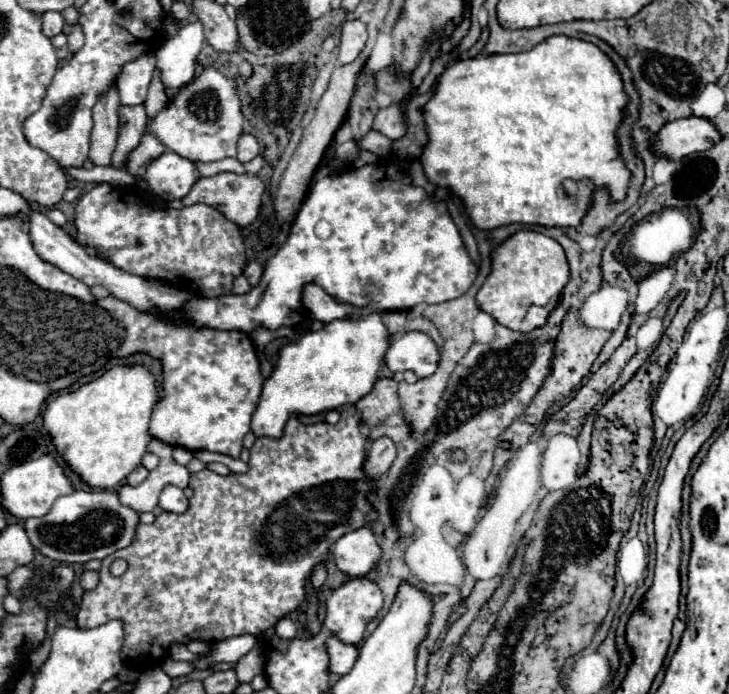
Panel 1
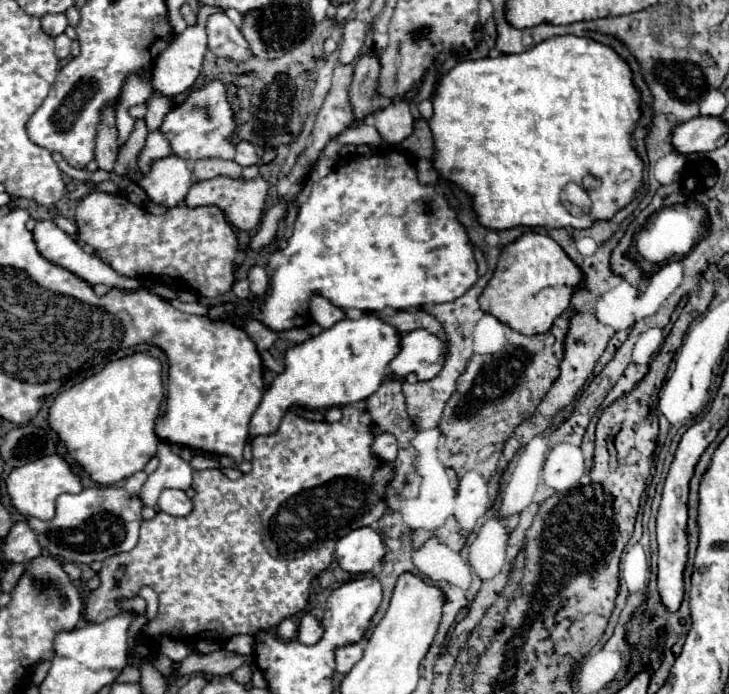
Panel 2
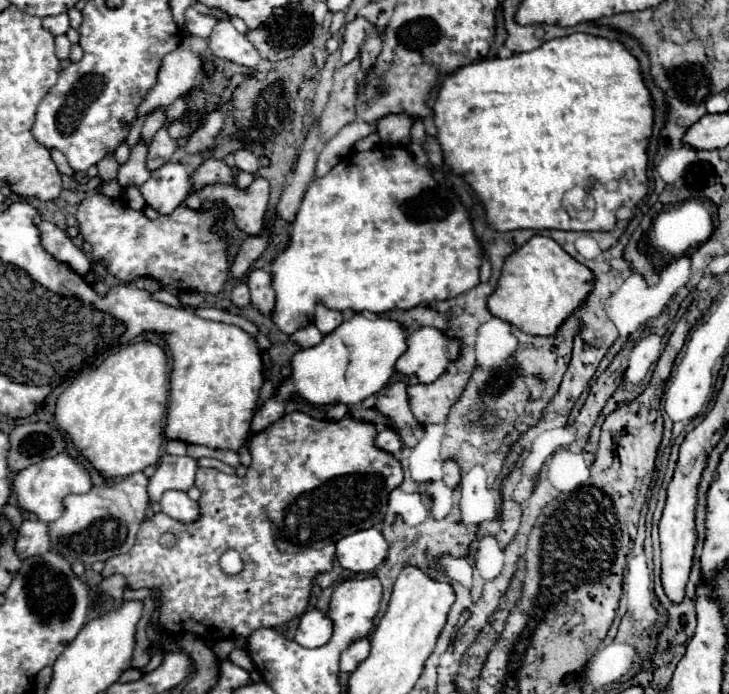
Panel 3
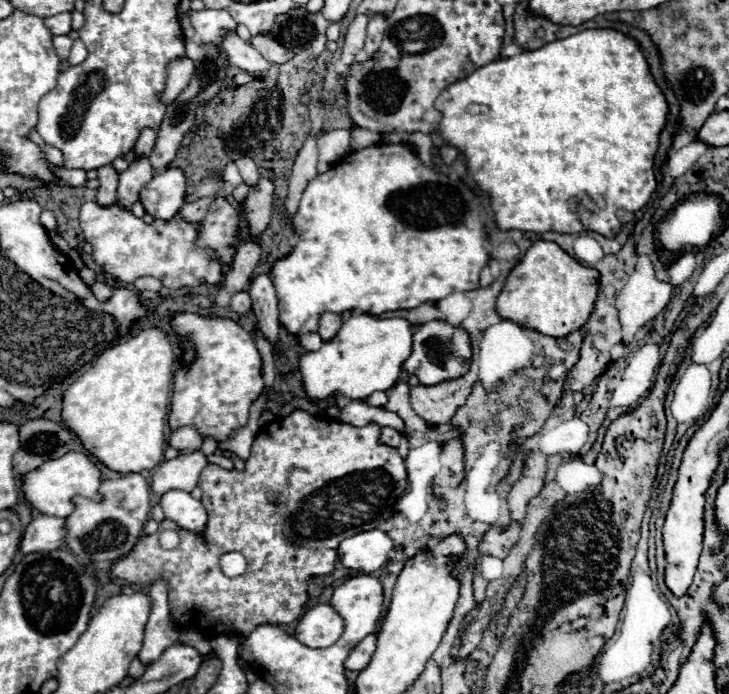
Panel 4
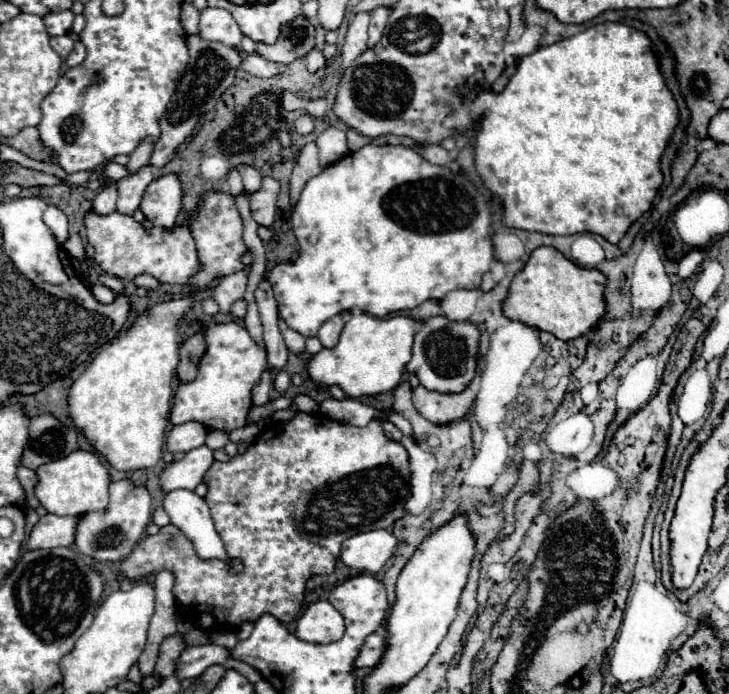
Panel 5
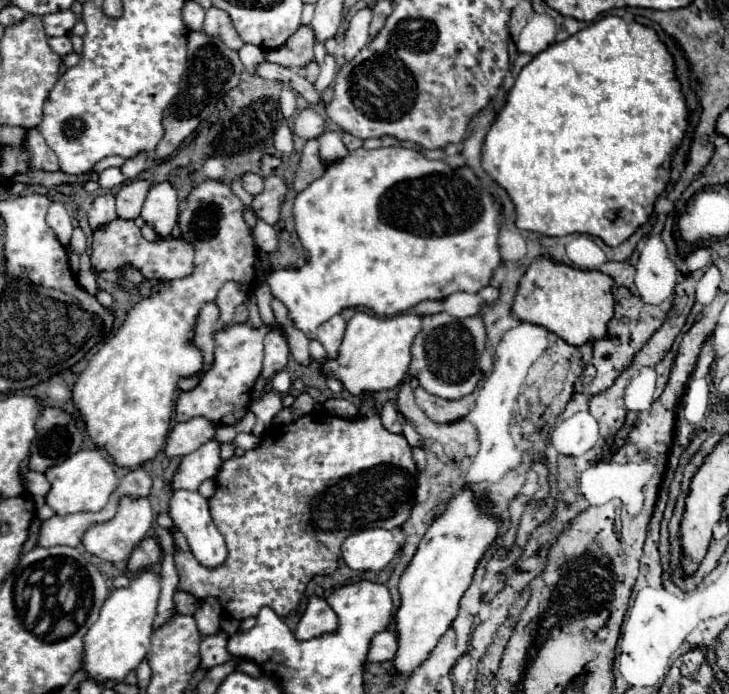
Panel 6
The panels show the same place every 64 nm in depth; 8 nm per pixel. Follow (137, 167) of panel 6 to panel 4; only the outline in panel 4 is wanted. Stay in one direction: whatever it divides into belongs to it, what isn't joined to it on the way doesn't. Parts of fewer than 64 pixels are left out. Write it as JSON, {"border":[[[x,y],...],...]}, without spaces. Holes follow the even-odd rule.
{"border":[[[144,128],[144,132],[140,132],[140,138],[136,142],[136,154],[148,156],[154,142],[156,142],[156,130],[154,128]]]}

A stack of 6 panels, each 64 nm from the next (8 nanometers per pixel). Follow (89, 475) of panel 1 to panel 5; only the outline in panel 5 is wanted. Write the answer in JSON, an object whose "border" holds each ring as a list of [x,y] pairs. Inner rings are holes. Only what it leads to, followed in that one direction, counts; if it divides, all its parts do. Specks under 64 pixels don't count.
{"border":[[[172,300],[158,304],[150,310],[150,316],[140,316],[136,322],[122,331],[114,342],[104,345],[92,359],[92,364],[82,372],[68,392],[68,414],[74,426],[86,436],[88,444],[104,456],[110,466],[122,472],[132,472],[140,468],[152,468],[162,458],[164,432],[170,416],[170,396],[172,380],[176,378],[176,366],[180,360],[180,338],[178,322],[184,312],[192,306],[192,300]]]}

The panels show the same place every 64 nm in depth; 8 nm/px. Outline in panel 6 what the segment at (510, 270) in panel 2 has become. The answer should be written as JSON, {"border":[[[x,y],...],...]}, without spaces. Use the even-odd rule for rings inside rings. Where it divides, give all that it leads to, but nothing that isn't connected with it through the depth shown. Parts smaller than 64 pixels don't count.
{"border":[[[538,256],[520,278],[512,316],[522,322],[540,324],[568,344],[580,346],[590,338],[606,336],[606,326],[614,314],[614,298],[610,292],[612,284],[614,280],[598,270],[578,270],[568,264],[554,262],[548,256]]]}

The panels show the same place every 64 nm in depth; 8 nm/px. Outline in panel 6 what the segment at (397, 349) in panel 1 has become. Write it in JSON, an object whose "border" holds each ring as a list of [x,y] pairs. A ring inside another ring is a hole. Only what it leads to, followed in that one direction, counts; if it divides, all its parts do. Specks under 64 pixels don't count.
{"border":[[[446,312],[426,316],[422,322],[422,330],[412,342],[412,362],[408,372],[416,376],[420,386],[430,394],[436,394],[446,400],[462,398],[470,394],[482,378],[478,360],[484,352],[484,342],[486,330],[480,316],[470,316],[462,320],[452,318]]]}

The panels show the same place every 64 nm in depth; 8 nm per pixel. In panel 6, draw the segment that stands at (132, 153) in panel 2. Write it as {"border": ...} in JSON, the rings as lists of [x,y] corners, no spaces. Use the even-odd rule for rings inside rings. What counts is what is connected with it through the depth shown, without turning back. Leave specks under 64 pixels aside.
{"border":[[[152,180],[126,182],[116,194],[116,212],[118,212],[118,216],[134,220],[140,214],[140,208],[144,204],[144,198],[146,198],[150,186],[152,186]]]}

